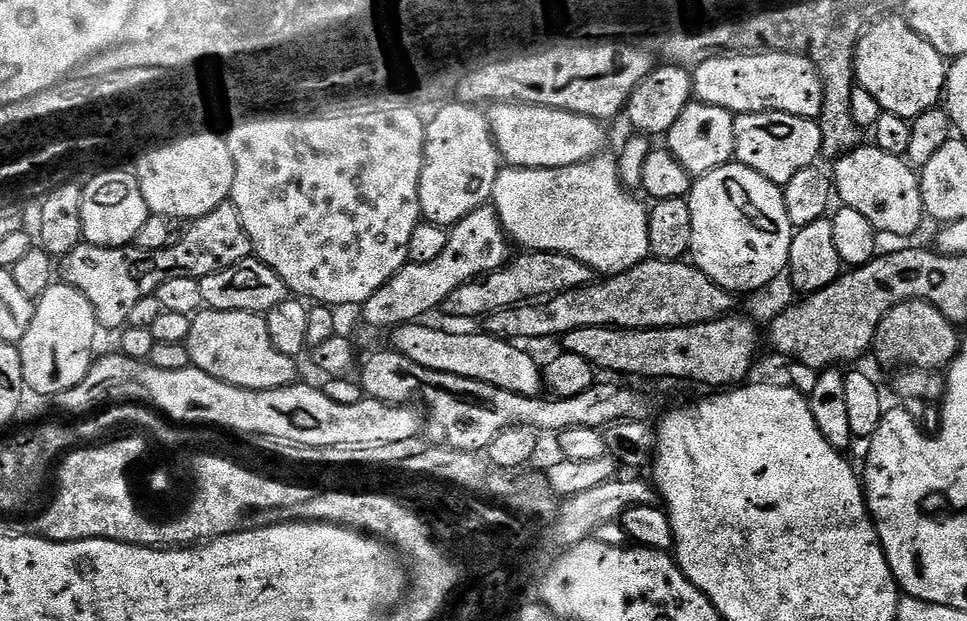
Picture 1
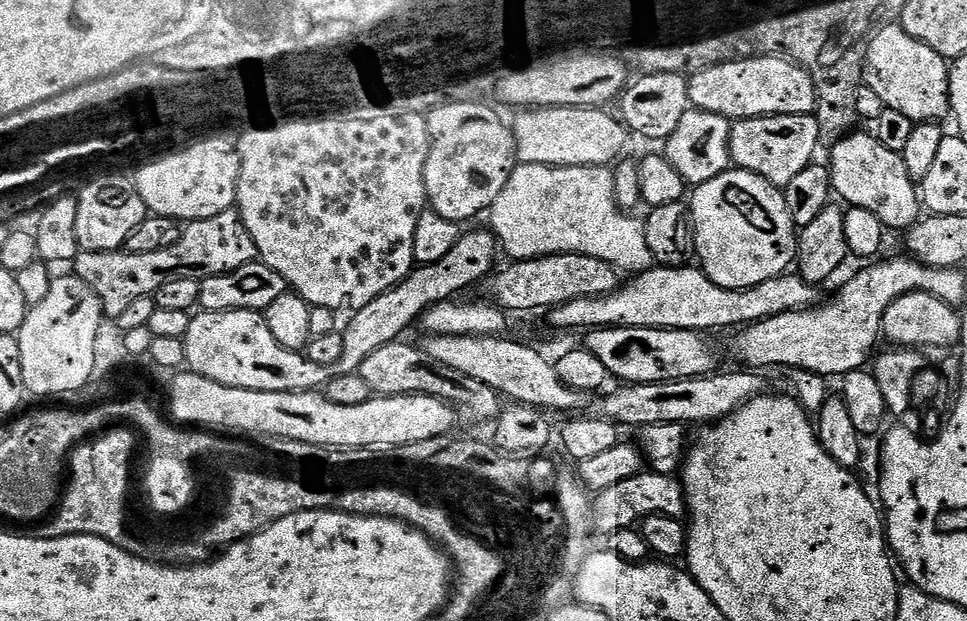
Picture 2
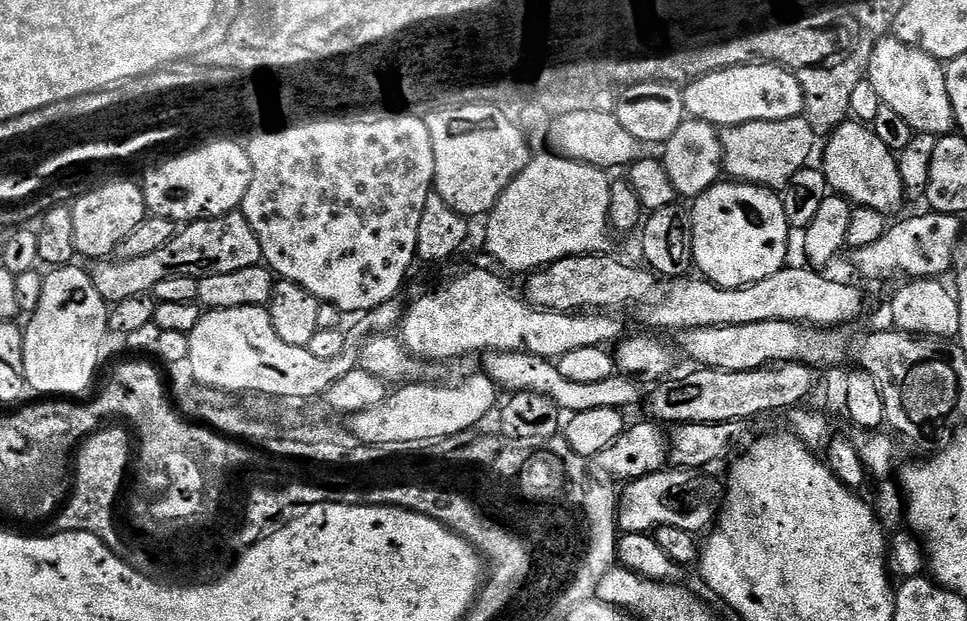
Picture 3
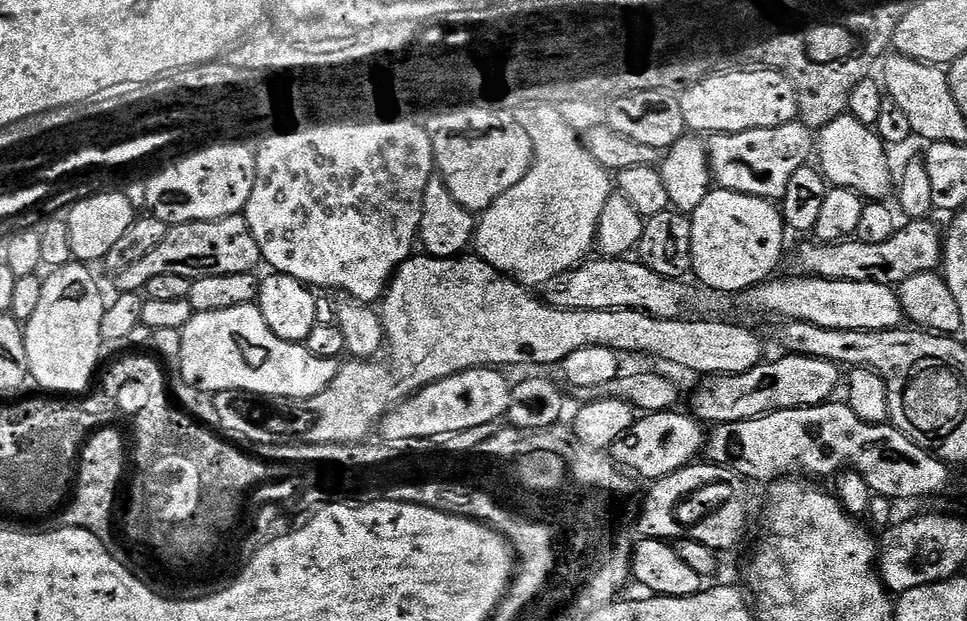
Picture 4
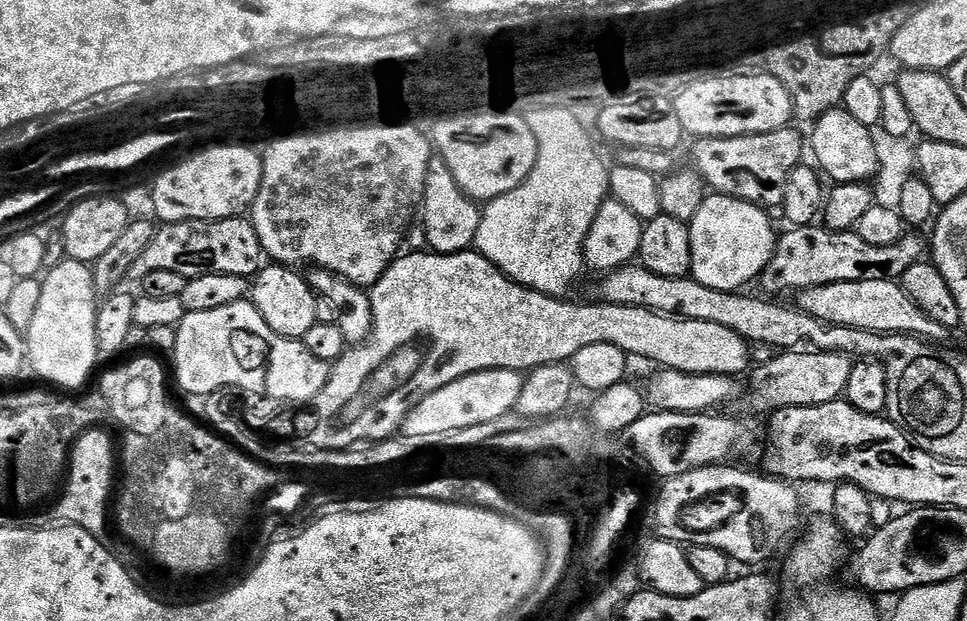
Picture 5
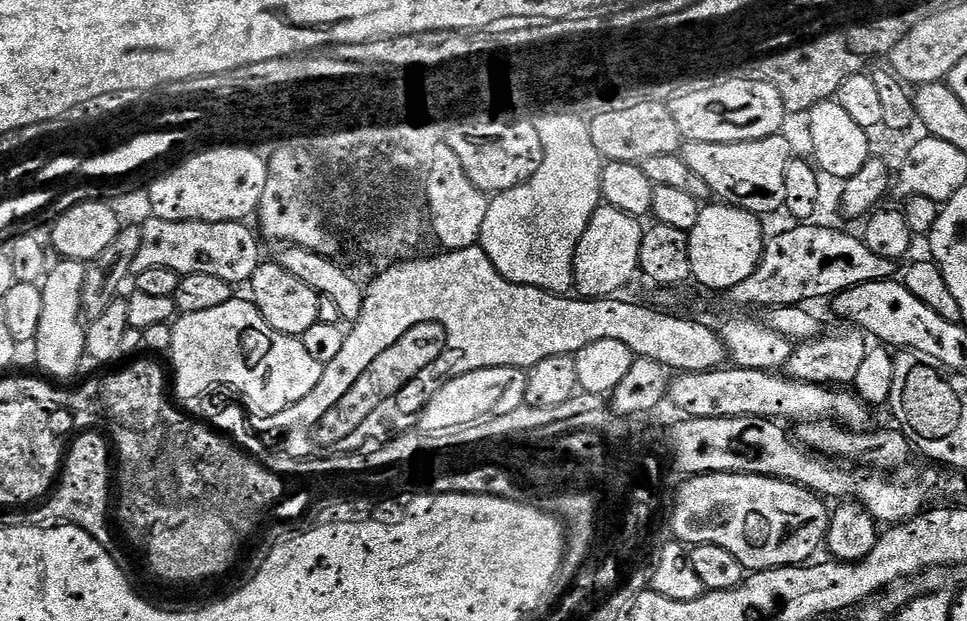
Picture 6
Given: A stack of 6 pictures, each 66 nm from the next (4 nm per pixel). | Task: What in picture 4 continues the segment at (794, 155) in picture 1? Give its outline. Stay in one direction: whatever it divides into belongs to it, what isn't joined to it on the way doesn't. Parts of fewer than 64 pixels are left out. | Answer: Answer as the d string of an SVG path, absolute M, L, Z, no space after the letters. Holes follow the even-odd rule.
M793 122L741 132L717 132L707 137L706 143L712 179L719 187L779 202L786 194L786 186L790 186L790 178L809 163L811 152L813 155L814 132L805 124Z

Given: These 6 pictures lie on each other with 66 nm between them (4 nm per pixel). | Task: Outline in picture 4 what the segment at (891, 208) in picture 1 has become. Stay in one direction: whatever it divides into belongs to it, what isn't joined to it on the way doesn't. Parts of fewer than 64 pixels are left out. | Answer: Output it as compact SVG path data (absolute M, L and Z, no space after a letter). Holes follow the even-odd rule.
M839 116L830 122L830 126L819 129L818 156L819 152L818 167L829 185L856 192L868 202L883 201L887 197L884 195L893 191L894 174L892 178L889 149L873 129L858 122L853 116Z

